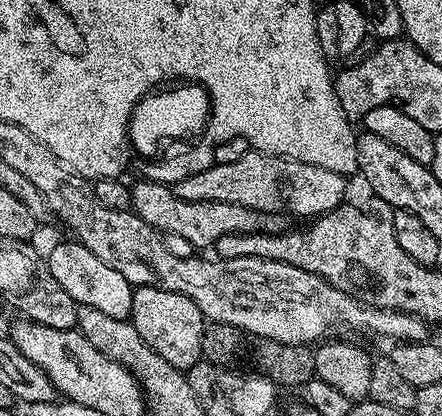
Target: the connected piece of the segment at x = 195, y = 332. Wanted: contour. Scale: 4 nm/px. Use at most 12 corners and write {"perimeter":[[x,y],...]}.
{"perimeter":[[135,288],[130,322],[162,361],[202,358],[206,320],[190,297]]}

